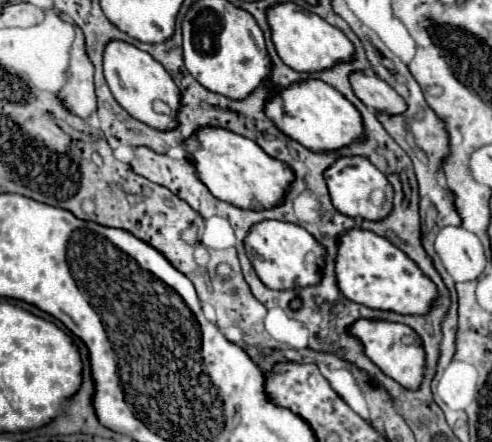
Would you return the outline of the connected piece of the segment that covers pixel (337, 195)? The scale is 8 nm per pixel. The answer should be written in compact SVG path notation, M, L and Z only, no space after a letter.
M350 155L350 157L338 157L324 173L324 181L328 185L328 193L332 199L332 205L350 217L360 219L384 219L392 209L392 185L384 177L382 171L378 171L366 157Z

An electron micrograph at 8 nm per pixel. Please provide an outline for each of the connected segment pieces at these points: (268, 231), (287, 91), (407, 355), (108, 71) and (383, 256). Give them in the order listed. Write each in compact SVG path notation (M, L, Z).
M274 219L260 221L250 227L244 247L256 275L270 289L296 289L320 281L324 267L324 247L300 225Z
M304 79L288 87L280 87L268 97L264 113L284 135L310 151L340 149L362 137L362 117L356 107L320 79Z
M358 319L354 325L348 327L348 333L364 345L364 353L376 363L388 377L398 381L406 389L418 389L424 371L424 349L420 337L402 323L382 321L382 319Z
M108 41L104 47L104 77L114 95L114 99L138 121L154 129L174 129L176 111L180 105L180 91L168 71L146 51L126 43L126 41Z
M348 229L342 237L338 237L334 271L340 293L346 299L372 309L402 315L424 315L436 297L436 285L422 275L410 257L406 257L388 239L364 229Z

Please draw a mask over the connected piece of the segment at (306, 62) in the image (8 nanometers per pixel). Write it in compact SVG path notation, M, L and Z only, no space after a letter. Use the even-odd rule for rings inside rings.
M286 1L286 5L274 5L274 9L266 9L266 19L272 31L272 43L276 47L276 53L288 67L296 71L322 71L338 61L350 61L354 53L354 45L340 29L332 27L316 13L304 11L292 1Z

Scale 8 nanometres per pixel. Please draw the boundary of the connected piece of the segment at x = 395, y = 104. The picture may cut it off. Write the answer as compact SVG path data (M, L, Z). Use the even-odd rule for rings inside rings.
M350 73L350 83L356 97L374 111L382 113L402 113L406 111L404 99L380 77L368 73Z

